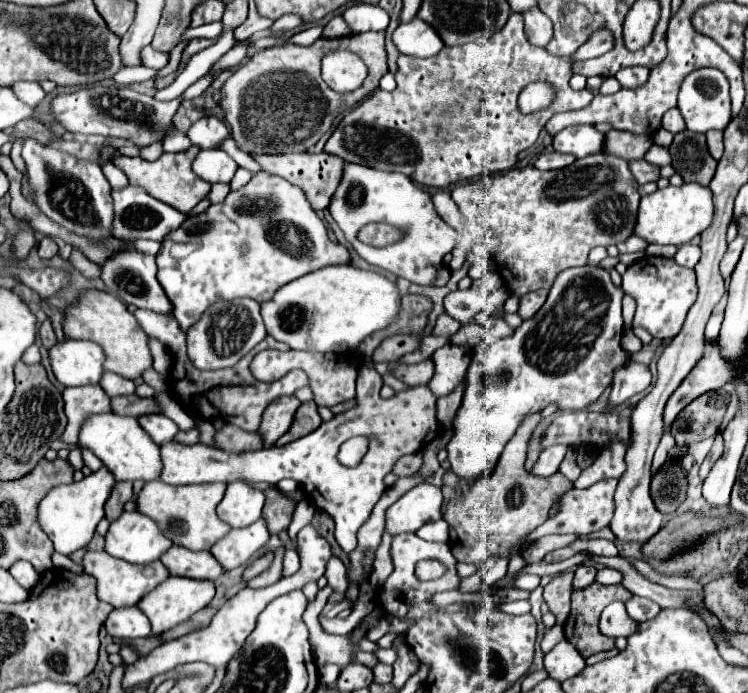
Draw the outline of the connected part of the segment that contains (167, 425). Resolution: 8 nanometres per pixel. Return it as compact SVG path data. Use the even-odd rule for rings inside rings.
M148 415L148 417L140 417L138 423L146 429L146 433L154 439L156 445L164 445L168 441L174 441L176 433L180 431L178 425L168 419L166 415Z

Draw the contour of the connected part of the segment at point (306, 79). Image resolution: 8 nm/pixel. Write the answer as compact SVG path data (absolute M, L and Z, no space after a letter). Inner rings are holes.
M378 31L378 33L354 33L348 37L340 37L340 39L318 39L308 47L302 45L294 45L294 43L286 43L282 47L274 47L274 49L264 49L260 53L256 53L254 57L250 57L244 65L240 65L234 75L224 83L222 93L224 93L224 103L220 103L222 111L224 111L224 119L232 129L232 137L238 143L240 149L244 149L246 153L288 153L288 151L306 151L310 145L314 145L332 125L332 121L336 119L336 115L342 115L346 109L352 109L354 103L362 101L366 95L370 95L376 87L380 77L388 71L386 65L386 49L384 49L384 39L386 33ZM336 47L346 47L352 49L354 53L358 53L366 65L368 65L368 77L364 81L364 85L358 87L356 91L350 93L338 93L332 91L320 77L320 59L324 53L336 49Z

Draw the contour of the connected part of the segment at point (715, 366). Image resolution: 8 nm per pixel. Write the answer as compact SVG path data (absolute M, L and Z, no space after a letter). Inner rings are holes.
M706 343L706 353L700 359L700 363L696 365L696 369L692 369L692 373L682 381L682 385L668 399L668 403L664 407L664 415L662 415L664 427L670 429L676 415L688 403L692 403L696 397L700 397L708 391L722 389L728 383L728 377L732 377L732 369L728 369L728 365L724 365L720 361L720 353L718 353L716 345Z

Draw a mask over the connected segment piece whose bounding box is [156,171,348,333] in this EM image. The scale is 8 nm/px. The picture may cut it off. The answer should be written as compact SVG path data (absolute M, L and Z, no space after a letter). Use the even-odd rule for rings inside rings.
M262 171L254 175L242 189L230 191L222 203L210 205L204 213L198 213L194 217L186 217L178 229L164 237L162 247L156 255L156 263L158 281L168 293L168 299L174 305L174 317L186 333L214 303L232 301L238 297L250 297L258 303L270 301L272 295L292 279L298 279L324 265L348 263L348 251L346 247L328 239L324 223L308 205L308 199L300 187L284 181L282 177ZM180 243L190 243L184 257L180 257Z

